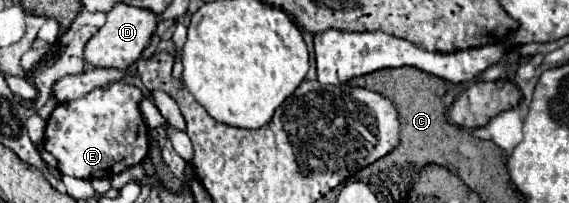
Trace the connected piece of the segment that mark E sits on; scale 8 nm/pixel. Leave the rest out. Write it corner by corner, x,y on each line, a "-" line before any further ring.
113,82
105,88
59,104
47,120
45,150
59,160
61,174
91,180
111,178
147,156
147,126
143,124
139,102
143,94
137,86

